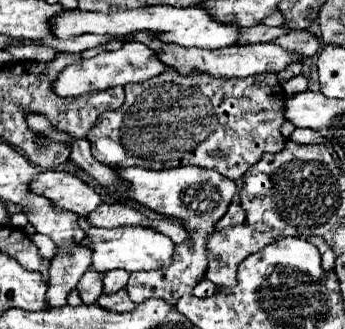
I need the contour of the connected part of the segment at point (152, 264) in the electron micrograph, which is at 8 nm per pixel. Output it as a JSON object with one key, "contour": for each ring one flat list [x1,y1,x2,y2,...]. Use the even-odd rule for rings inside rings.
{"contour":[[81,218,81,226,87,234,85,244,93,248,93,270,109,272,113,268,123,268,127,272,137,272,137,270,157,270,163,266,169,266,173,262,173,252,175,252,175,242,145,226,119,226,119,228,95,228]]}

